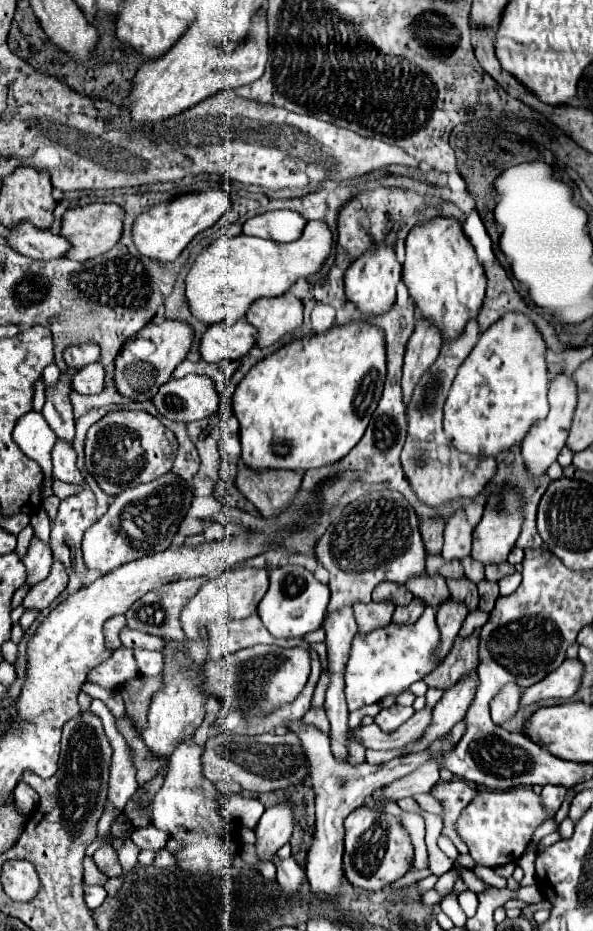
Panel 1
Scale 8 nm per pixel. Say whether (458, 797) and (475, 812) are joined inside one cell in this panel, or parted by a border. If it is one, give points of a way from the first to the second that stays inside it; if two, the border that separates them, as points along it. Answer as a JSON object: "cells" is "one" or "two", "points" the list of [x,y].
{"cells":"two","points":[[469,852],[465,841],[460,839],[456,823],[461,812],[477,795],[476,786]]}

